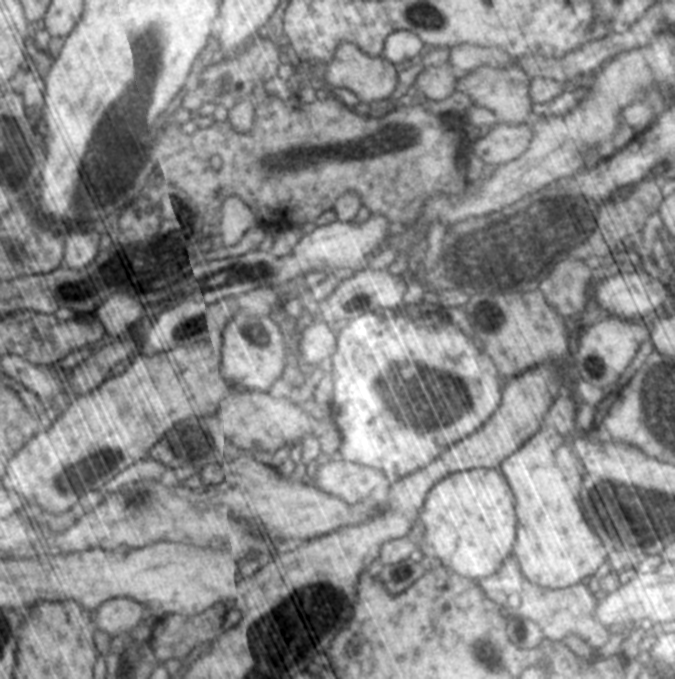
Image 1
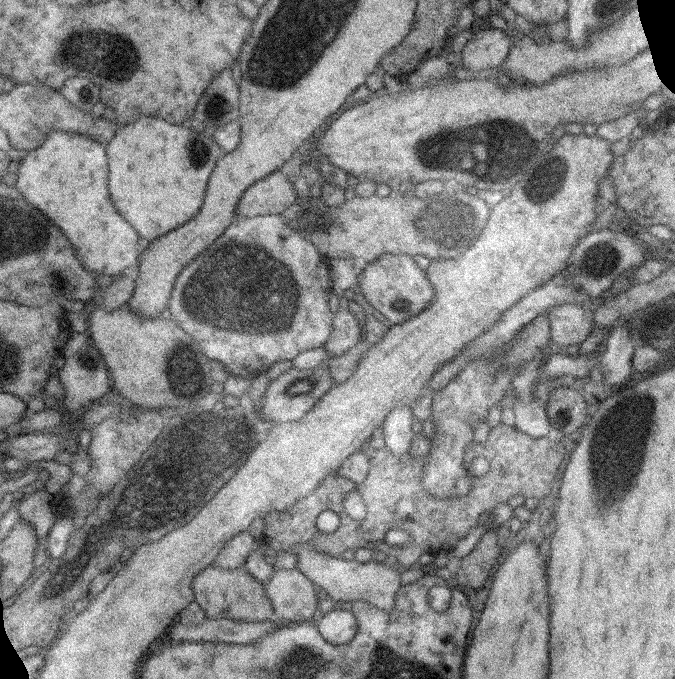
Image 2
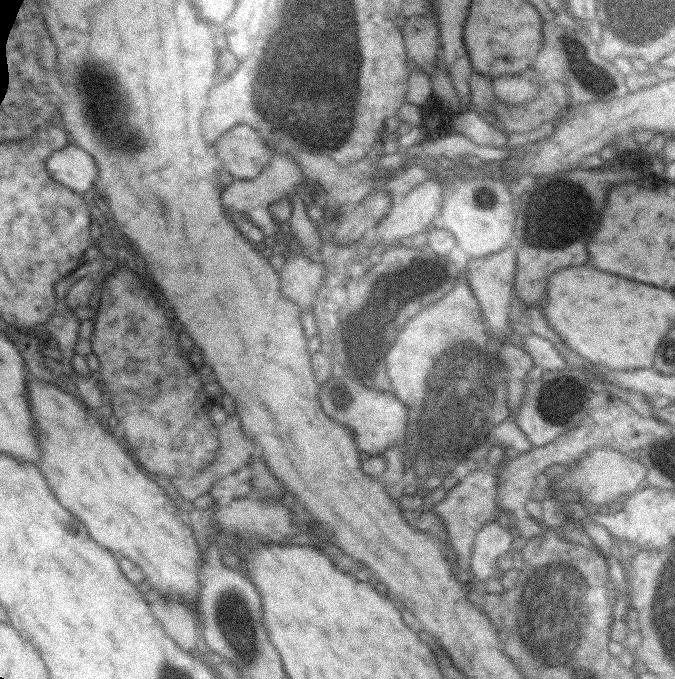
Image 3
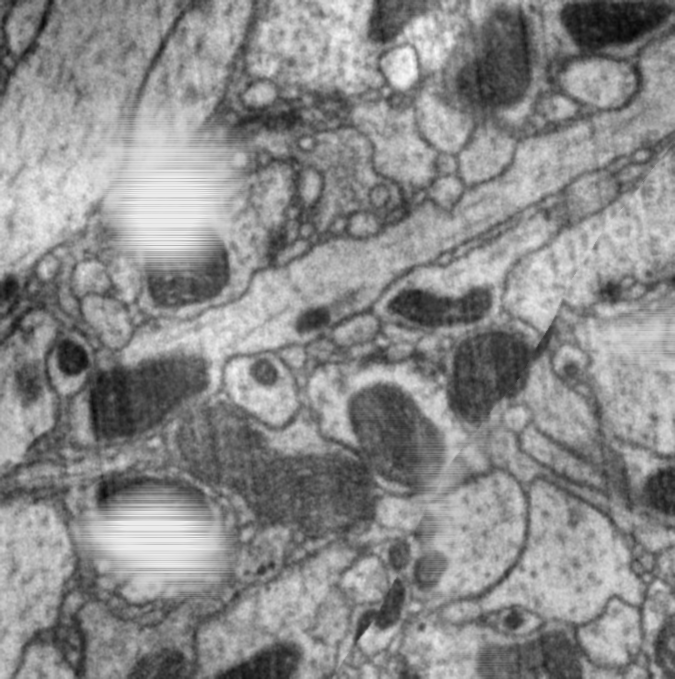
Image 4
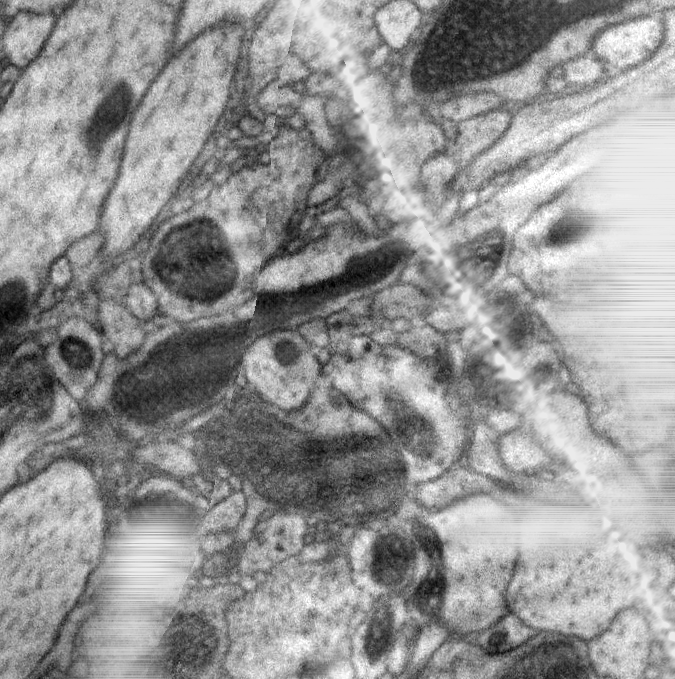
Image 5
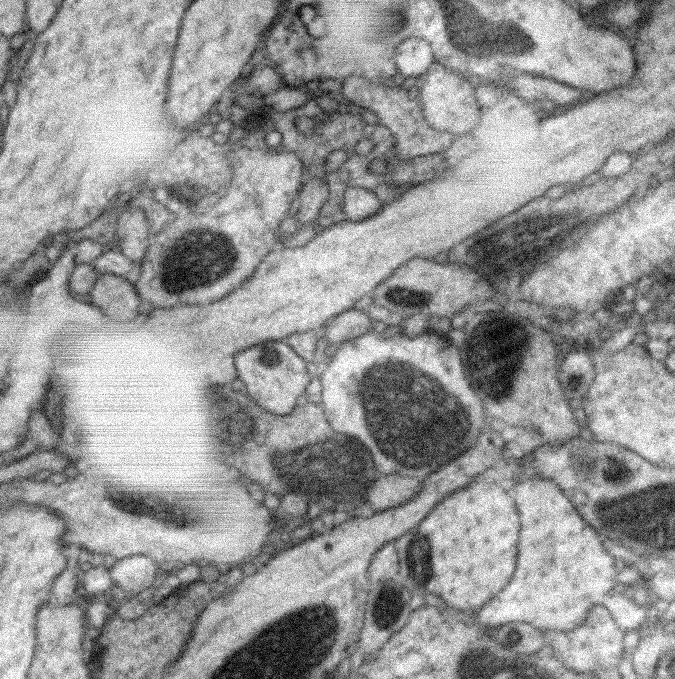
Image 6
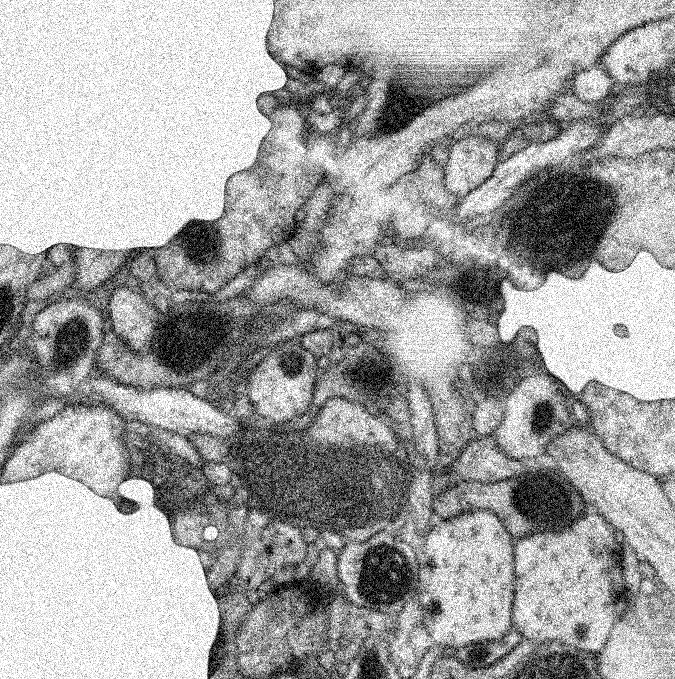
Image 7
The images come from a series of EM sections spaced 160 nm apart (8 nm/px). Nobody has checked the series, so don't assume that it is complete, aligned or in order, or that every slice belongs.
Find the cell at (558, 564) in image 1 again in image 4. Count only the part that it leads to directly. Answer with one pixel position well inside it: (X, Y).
(575, 559)

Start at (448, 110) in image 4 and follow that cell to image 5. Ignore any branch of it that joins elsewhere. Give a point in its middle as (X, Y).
(458, 108)

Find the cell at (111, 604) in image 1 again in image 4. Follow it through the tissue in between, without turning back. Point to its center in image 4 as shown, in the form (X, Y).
(144, 586)

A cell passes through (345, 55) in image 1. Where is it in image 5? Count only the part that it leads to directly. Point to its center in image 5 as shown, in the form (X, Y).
(402, 139)

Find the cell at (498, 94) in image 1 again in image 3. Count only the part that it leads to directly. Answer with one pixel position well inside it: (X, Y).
(244, 151)

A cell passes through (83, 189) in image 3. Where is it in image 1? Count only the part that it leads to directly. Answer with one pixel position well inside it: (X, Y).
(402, 46)

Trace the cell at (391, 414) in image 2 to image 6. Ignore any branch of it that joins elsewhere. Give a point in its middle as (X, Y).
(316, 192)

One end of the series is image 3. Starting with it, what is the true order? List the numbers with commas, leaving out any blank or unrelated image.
3, 7, 5, 4, 6, 2, 1

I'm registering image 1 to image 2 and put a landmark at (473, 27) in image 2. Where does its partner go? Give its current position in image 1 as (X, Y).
(132, 625)

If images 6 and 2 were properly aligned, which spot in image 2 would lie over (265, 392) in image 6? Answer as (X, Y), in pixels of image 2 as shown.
(394, 270)

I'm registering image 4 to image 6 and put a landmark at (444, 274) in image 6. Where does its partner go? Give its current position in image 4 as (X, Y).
(434, 290)

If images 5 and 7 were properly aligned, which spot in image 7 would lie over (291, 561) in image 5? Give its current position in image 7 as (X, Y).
(291, 570)

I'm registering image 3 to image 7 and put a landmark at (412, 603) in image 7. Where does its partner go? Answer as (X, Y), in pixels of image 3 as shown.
(600, 377)

